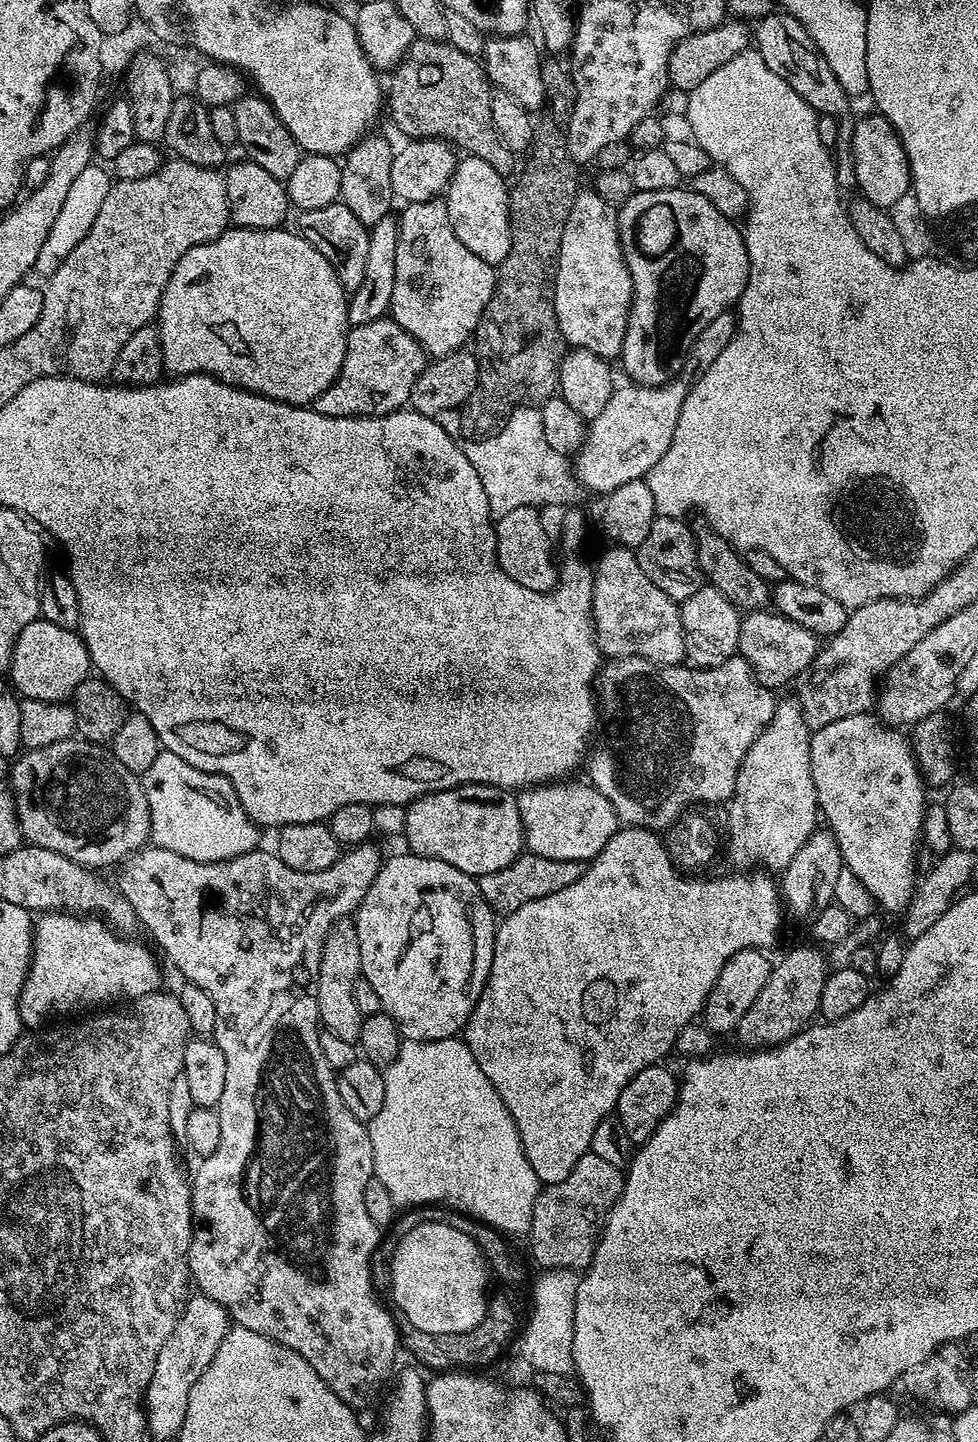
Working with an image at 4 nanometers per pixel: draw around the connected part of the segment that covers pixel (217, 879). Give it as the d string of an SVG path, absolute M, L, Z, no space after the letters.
M365 842L349 847L326 870L303 872L290 870L286 862L282 862L275 851L257 850L235 856L229 860L218 862L194 862L182 854L174 854L174 850L145 846L135 852L119 865L120 884L118 890L130 902L141 929L145 928L156 939L161 950L168 955L168 960L184 975L187 983L198 986L210 994L214 1001L214 1030L211 1039L216 1041L218 1050L226 1057L226 1087L222 1090L222 1098L218 1105L220 1121L222 1122L222 1139L218 1142L218 1150L214 1154L203 1157L199 1161L200 1169L190 1180L192 1189L192 1219L194 1231L188 1247L188 1271L193 1285L196 1284L201 1293L217 1302L228 1311L233 1325L254 1330L254 1334L262 1334L290 1350L294 1350L316 1373L338 1394L342 1402L346 1402L354 1410L361 1410L376 1395L379 1397L385 1391L386 1385L393 1379L396 1364L396 1348L398 1350L398 1333L392 1313L387 1307L380 1305L378 1292L372 1285L372 1265L374 1257L382 1244L382 1230L370 1219L366 1211L366 1182L374 1179L372 1163L374 1150L370 1146L368 1124L354 1118L350 1110L346 1110L346 1102L342 1102L342 1094L338 1094L336 1073L326 1066L326 1058L320 1045L320 1015L316 1001L316 979L322 954L322 942L335 920L343 916L352 916L359 908L362 898L366 898L366 890L374 882L382 863L382 855L375 848L375 843Z

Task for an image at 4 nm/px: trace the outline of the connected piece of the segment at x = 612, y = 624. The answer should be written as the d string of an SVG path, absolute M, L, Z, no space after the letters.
M608 546L600 556L600 561L595 561L594 594L592 595L592 622L596 625L596 645L600 647L605 657L621 660L637 656L661 666L665 664L679 665L680 660L686 656L686 641L684 627L680 617L680 605L669 598L665 592L658 590L654 582L642 570L637 553L630 548Z

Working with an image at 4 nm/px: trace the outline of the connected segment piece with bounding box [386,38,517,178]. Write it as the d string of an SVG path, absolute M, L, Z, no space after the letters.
M417 38L412 41L412 45L408 48L408 55L405 56L404 59L396 65L394 71L391 73L391 76L393 75L392 89L390 89L389 92L387 89L386 92L386 108L387 111L388 108L390 111L392 111L393 122L396 123L396 128L398 131L405 132L405 137L419 138L421 140L443 141L444 143L451 145L453 149L459 150L461 153L482 158L482 162L490 162L490 166L494 166L494 170L498 170L498 174L500 176L508 178L511 177L510 174L512 171L514 171L513 173L517 171L517 157L508 149L508 147L506 147L506 145L504 145L502 141L500 141L500 136L496 133L496 128L494 127L494 125L492 125L492 102L494 99L494 92L493 89L490 87L490 81L486 75L485 69L481 67L481 65L479 68L476 63L478 63L477 57L462 54L462 50L458 50L453 46L453 44L449 44L443 39L428 40Z

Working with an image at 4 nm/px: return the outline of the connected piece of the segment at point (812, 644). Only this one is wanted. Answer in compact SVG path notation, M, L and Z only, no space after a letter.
M775 610L750 612L740 621L738 655L752 668L756 681L767 688L779 690L783 684L790 683L799 672L807 673L816 659L817 651L816 633L798 626L798 622Z

